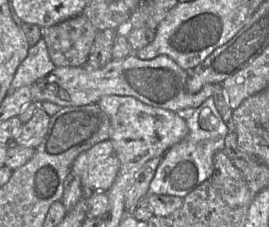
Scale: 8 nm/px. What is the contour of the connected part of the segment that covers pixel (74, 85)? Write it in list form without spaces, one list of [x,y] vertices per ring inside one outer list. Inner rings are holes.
[[[131,54],[124,59],[112,60],[100,69],[85,65],[56,67],[31,86],[31,100],[35,104],[49,101],[63,108],[97,104],[103,96],[131,96],[146,105],[175,112],[186,120],[196,108],[212,97],[214,86],[207,84],[198,93],[190,94],[186,91],[188,76],[189,72],[166,55],[141,60]]]

